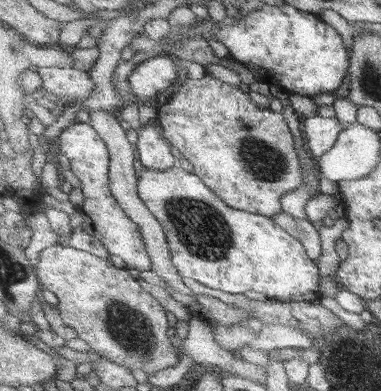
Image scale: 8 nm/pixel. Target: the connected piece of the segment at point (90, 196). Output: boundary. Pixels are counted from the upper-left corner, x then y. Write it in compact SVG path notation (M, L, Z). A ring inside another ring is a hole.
M80 120L63 129L58 138L60 153L69 159L71 170L81 183L84 195L81 209L91 219L92 229L89 229L89 233L101 239L109 253L125 259L126 267L135 268L139 272L147 271L147 251L143 243L137 239L139 231L133 227L133 220L123 213L123 208L111 191L110 163L112 161L107 143L90 123Z

